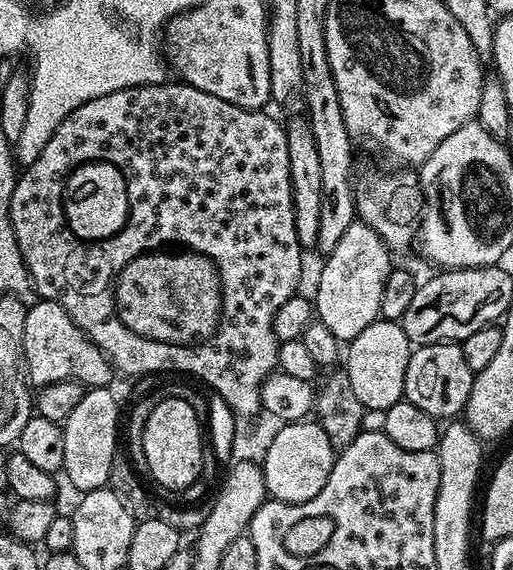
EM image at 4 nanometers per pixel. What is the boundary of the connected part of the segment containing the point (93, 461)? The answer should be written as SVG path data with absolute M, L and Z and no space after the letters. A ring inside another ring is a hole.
M110 387L84 391L81 402L73 406L73 414L62 421L65 434L65 462L62 475L76 488L76 493L92 492L107 487L110 466L117 454L115 443L121 440L119 404Z

